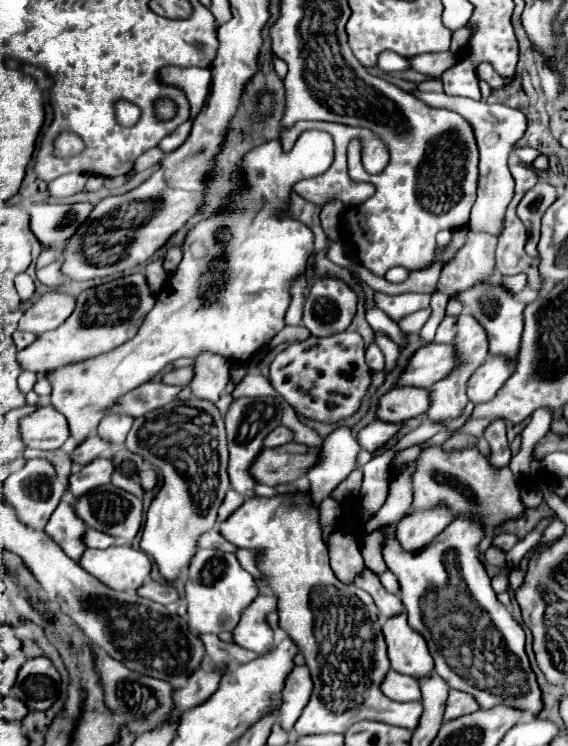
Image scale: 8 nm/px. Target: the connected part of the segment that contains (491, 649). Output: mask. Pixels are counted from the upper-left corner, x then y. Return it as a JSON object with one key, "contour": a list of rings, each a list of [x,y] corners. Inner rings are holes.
{"contour":[[[462,516],[454,520],[444,532],[440,532],[420,552],[404,552],[394,538],[394,530],[388,530],[388,542],[384,546],[384,560],[386,560],[388,570],[394,572],[398,582],[402,584],[402,604],[406,606],[408,624],[418,634],[422,634],[424,640],[428,642],[430,654],[436,664],[434,668],[436,674],[442,676],[450,688],[456,688],[460,692],[474,696],[480,708],[492,708],[492,706],[502,704],[508,708],[520,708],[522,712],[530,712],[536,718],[544,710],[542,692],[538,688],[536,674],[532,672],[528,656],[524,652],[522,628],[518,626],[514,616],[506,610],[506,606],[498,602],[490,586],[490,578],[482,562],[478,560],[476,546],[482,540],[482,536],[484,536],[482,526],[474,522],[470,516]]]}

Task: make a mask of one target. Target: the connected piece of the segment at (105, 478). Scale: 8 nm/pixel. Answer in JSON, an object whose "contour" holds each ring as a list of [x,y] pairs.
{"contour":[[[106,458],[92,460],[90,464],[82,466],[80,472],[70,474],[68,486],[70,486],[72,496],[80,498],[80,496],[84,496],[90,490],[108,484],[110,482],[110,474],[112,474],[112,462],[110,460],[106,460]]]}

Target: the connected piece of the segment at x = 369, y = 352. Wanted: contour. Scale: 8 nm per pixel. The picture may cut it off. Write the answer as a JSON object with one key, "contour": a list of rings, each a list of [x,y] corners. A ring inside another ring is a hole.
{"contour":[[[376,342],[368,344],[366,348],[366,364],[370,366],[370,370],[384,370],[384,356],[376,346]]]}

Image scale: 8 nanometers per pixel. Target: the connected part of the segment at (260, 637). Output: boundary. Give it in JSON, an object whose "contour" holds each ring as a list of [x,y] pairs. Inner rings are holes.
{"contour":[[[260,594],[244,612],[242,620],[234,628],[234,642],[252,652],[266,654],[274,648],[274,630],[266,624],[266,614],[276,608],[276,598]]]}

